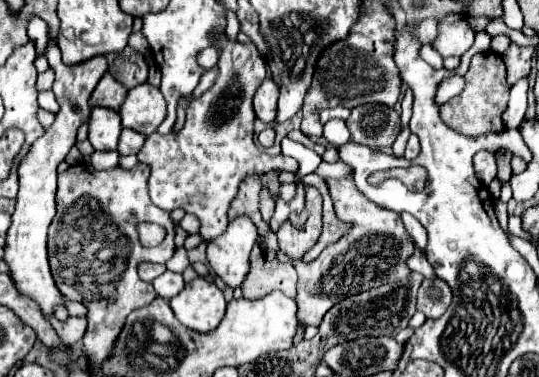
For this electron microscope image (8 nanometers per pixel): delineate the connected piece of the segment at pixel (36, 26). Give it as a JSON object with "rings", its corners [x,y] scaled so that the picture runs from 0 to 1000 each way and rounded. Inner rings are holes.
{"rings":[[[58,45],[54,66],[50,72],[50,88],[67,119],[67,149],[72,151],[82,143],[87,127],[89,111],[89,74],[83,56],[72,45]]]}

